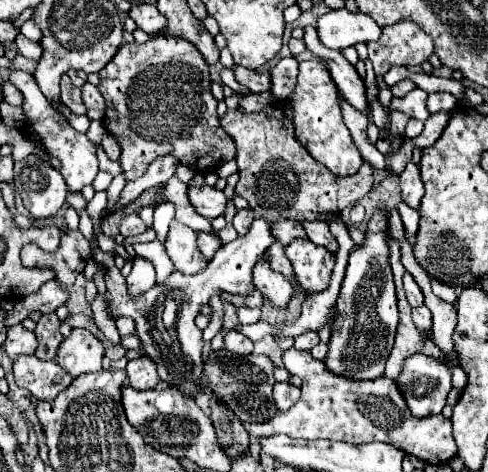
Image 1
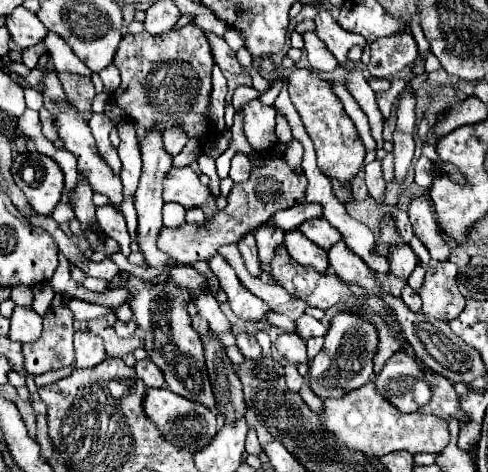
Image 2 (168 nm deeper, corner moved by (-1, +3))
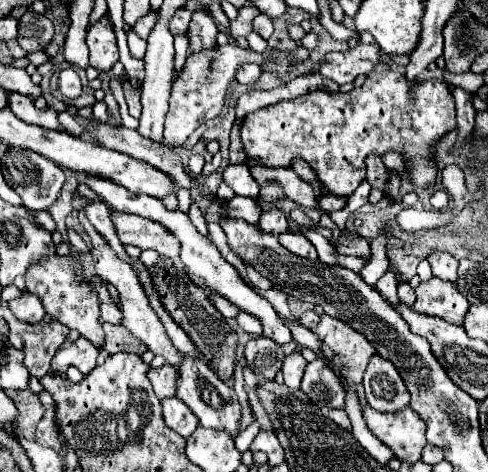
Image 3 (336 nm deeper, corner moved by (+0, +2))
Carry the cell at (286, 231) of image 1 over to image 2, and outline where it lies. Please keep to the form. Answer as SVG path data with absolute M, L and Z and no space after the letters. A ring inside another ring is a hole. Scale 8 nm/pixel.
M316 217L314 221L304 221L300 227L298 227L300 233L304 233L310 241L314 241L316 245L320 245L322 249L330 249L336 241L340 241L340 233L322 217Z

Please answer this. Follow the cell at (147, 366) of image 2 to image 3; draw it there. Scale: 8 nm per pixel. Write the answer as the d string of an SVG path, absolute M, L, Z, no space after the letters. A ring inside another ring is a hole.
M165 364L161 368L151 368L149 370L149 380L153 384L153 390L159 400L171 398L177 392L177 366Z

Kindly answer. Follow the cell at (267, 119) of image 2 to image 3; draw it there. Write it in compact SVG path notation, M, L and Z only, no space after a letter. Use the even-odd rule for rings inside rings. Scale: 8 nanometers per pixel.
M373 70L373 72L369 72L367 78L371 78L371 86L363 84L361 88L353 88L349 94L315 90L315 92L307 92L307 94L303 94L303 96L297 96L297 98L293 98L293 100L281 100L281 102L277 102L277 104L271 104L271 106L247 114L245 120L243 120L243 126L241 126L241 140L243 140L245 154L247 154L249 158L253 158L257 164L265 166L265 168L291 168L291 164L293 164L295 158L303 158L303 160L313 168L313 172L317 174L319 182L321 182L331 194L335 194L335 196L351 196L351 194L357 190L357 186L365 180L365 168L367 168L367 166L365 166L365 158L367 158L369 154L381 156L381 154L393 150L393 152L399 152L399 154L403 156L403 160L407 162L407 166L409 166L409 178L411 178L411 182L413 182L415 186L419 186L419 188L433 188L433 184L437 182L437 164L435 164L435 160L433 160L433 146L435 146L445 134L449 134L451 130L455 130L455 126L457 126L457 122L455 122L455 102L453 102L453 94L451 94L449 86L447 86L445 82L441 82L441 80L435 80L435 78L433 78L433 80L423 80L423 82L409 82L403 74L399 74L399 72L395 72L395 70Z

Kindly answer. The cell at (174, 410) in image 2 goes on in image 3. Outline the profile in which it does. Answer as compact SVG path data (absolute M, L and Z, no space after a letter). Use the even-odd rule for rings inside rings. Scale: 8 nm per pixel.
M167 398L161 404L163 404L165 424L183 438L189 438L189 434L195 432L195 428L199 426L197 416L179 398Z

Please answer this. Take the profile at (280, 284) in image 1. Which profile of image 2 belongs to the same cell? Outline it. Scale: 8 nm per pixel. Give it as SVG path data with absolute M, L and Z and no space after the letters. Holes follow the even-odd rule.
M262 225L254 231L256 237L256 247L258 247L258 259L262 265L262 271L270 275L270 261L274 259L274 251L278 245L282 245L284 235L280 229L274 229L270 225Z

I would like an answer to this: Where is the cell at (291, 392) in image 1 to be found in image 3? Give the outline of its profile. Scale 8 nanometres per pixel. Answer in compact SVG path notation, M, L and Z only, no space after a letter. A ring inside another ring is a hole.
M299 350L291 352L287 358L285 358L285 364L283 364L283 378L285 378L285 384L289 388L299 388L299 382L303 378L303 370L307 366L307 360L301 356Z

